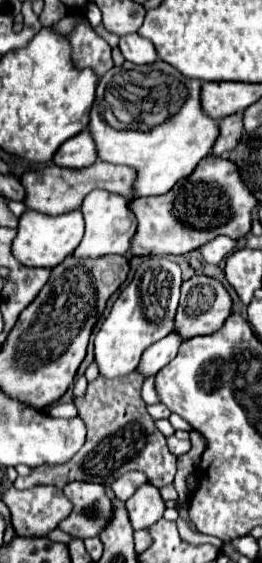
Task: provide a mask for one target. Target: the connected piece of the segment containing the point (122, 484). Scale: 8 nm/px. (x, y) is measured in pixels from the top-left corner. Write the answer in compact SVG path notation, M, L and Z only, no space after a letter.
M130 471L130 473L124 473L122 477L118 477L112 483L112 491L116 493L116 497L120 501L128 501L128 497L144 483L148 483L148 479L140 471Z

